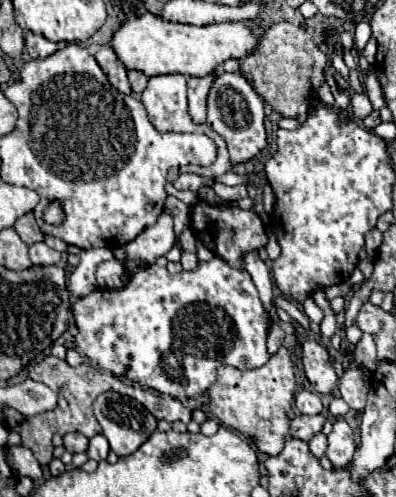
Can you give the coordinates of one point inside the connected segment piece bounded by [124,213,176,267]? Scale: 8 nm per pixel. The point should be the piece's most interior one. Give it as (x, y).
(157, 240)

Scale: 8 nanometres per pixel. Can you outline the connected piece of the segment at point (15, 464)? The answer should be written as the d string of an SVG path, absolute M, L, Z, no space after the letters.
M22 445L18 447L10 447L6 449L6 457L10 467L20 475L20 477L30 477L32 481L40 481L42 479L42 467L38 463L38 459L32 455L30 449L24 449Z

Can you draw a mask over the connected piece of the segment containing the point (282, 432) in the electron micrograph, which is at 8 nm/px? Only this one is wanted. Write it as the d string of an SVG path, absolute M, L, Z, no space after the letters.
M280 347L266 365L252 371L238 371L232 367L224 367L218 373L216 385L212 385L210 393L210 411L220 419L220 423L228 429L234 429L254 441L254 445L266 455L278 455L284 447L284 439L288 435L288 411L294 399L296 379L292 371L290 353Z

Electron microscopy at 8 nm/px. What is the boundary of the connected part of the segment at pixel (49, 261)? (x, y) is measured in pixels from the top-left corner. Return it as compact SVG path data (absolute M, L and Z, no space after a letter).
M46 243L30 245L30 261L34 265L54 265L60 259L62 259L62 255L56 249L50 249Z

